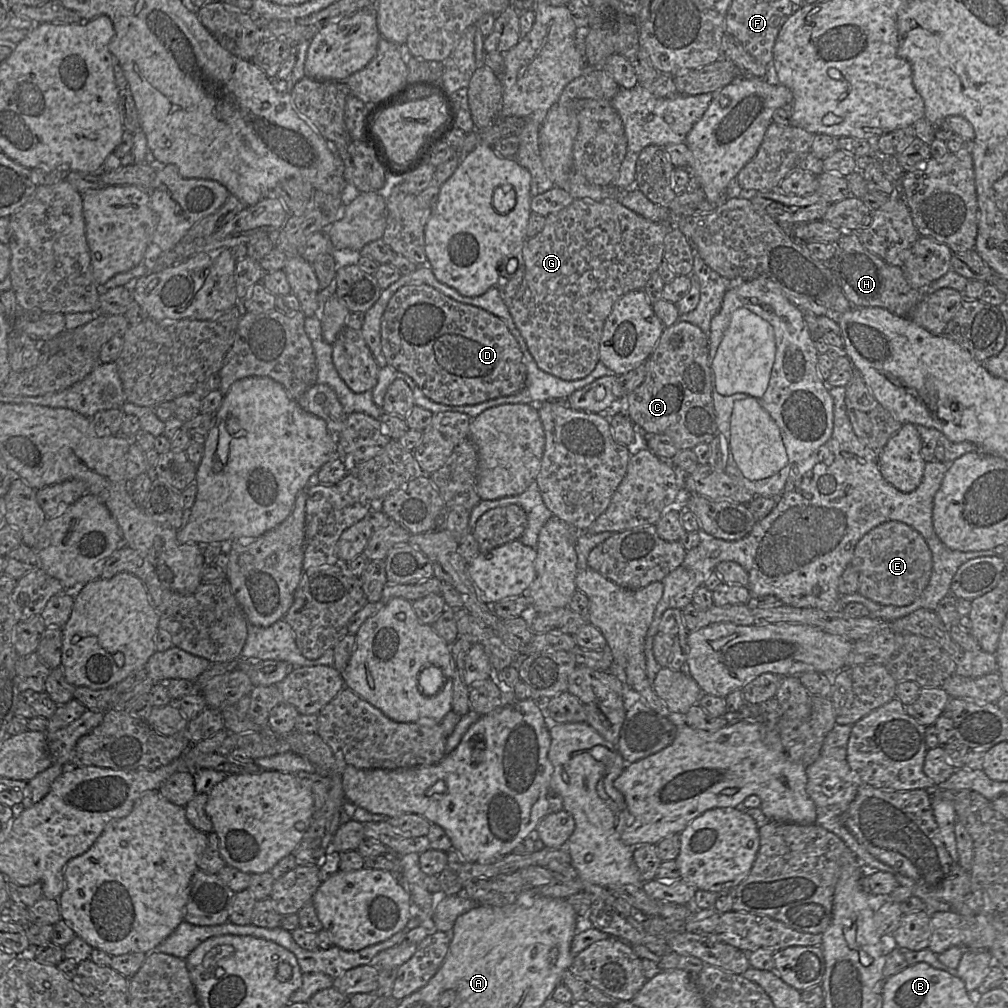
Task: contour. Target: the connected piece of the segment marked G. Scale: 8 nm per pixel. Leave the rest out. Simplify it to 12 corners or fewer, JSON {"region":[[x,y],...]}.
{"region":[[703,189],[653,222],[574,198],[523,246],[509,312],[539,369],[579,380]]}

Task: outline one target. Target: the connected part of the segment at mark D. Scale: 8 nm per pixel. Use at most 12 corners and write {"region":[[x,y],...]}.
{"region":[[427,284],[390,298],[387,365],[449,406],[520,391],[505,321]]}

